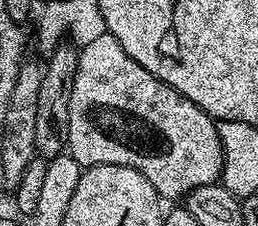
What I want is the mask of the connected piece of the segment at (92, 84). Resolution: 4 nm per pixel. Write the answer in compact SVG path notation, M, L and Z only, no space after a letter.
M109 32L100 34L91 43L80 46L77 55L77 66L75 67L75 83L71 83L67 153L73 156L82 167L90 165L131 167L135 171L139 171L139 175L143 175L147 179L147 183L151 183L151 187L155 187L157 196L162 199L168 199L168 197L186 198L193 188L216 182L221 176L221 168L223 167L223 147L219 143L217 121L201 110L198 105L191 103L191 99L187 99L179 91L175 91L175 87L171 87L167 83L160 81L155 75L151 75L151 71L147 71L147 67L139 67L139 63L135 63L135 59L131 59L131 55L127 55L127 51L123 51L123 47L119 47L119 39L115 39Z

